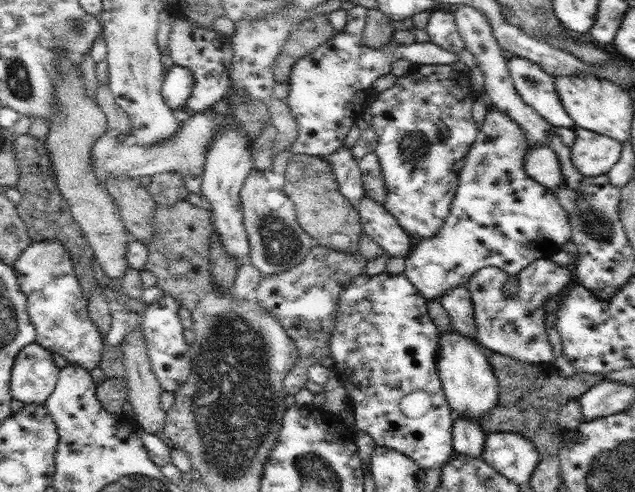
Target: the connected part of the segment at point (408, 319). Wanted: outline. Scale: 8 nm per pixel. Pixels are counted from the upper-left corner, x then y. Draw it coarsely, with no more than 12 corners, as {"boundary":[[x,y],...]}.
{"boundary":[[406,276],[338,302],[355,424],[424,470],[455,454],[440,332]]}

